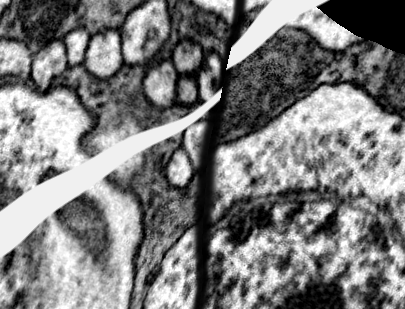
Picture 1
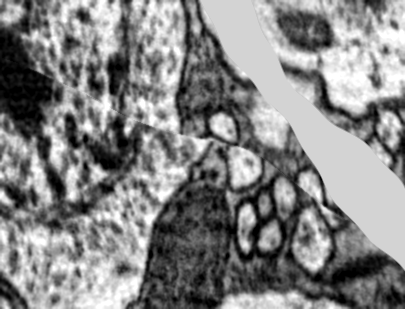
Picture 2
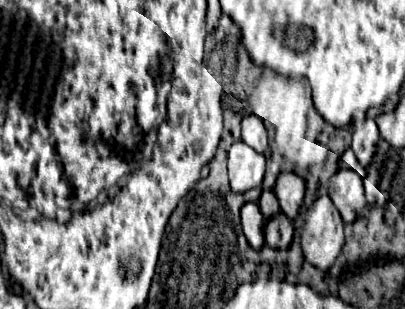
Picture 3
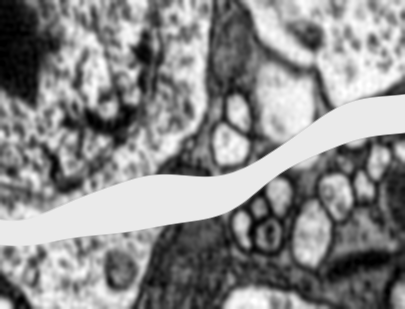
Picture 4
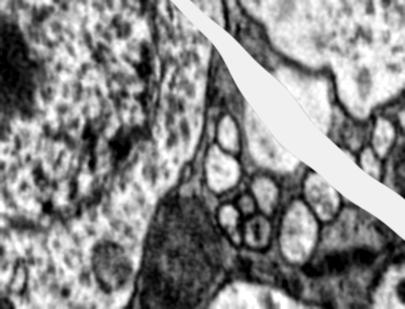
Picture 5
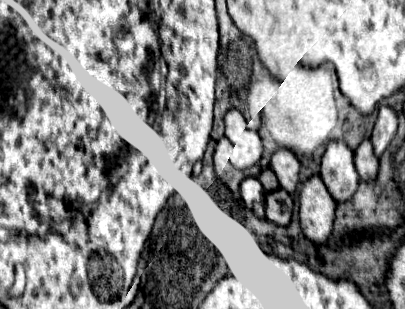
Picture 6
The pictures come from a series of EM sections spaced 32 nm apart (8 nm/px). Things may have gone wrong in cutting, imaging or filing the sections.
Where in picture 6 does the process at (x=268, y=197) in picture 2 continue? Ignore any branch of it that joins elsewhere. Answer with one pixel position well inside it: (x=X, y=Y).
(x=269, y=180)

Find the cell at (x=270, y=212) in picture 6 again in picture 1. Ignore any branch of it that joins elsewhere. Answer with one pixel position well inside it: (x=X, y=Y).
(x=186, y=57)

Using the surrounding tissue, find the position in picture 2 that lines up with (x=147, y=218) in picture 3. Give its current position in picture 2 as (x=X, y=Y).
(x=137, y=222)

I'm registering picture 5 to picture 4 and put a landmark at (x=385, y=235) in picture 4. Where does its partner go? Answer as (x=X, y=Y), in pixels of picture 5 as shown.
(x=373, y=236)

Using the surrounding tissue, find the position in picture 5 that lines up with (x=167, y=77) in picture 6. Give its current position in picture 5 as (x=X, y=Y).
(x=162, y=76)

